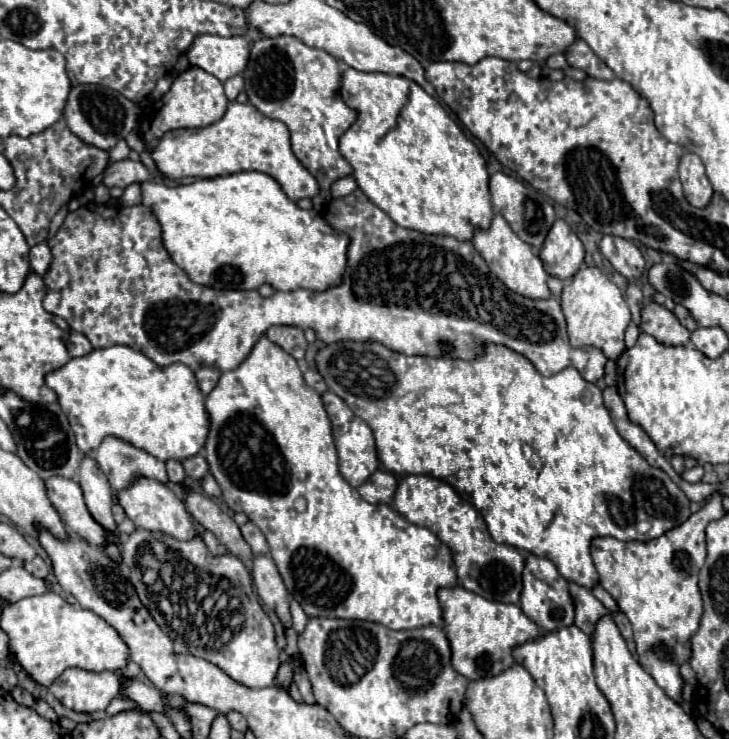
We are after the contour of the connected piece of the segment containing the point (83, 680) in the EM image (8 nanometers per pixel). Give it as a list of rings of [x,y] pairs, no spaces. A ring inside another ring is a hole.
[[[67,668],[51,686],[49,692],[69,710],[99,712],[119,692],[119,676],[115,672],[87,672],[81,668]]]

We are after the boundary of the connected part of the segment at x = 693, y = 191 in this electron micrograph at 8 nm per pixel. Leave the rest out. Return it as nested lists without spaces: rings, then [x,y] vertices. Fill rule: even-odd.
[[[687,152],[687,154],[681,158],[679,176],[681,176],[685,200],[687,200],[691,206],[703,208],[705,204],[711,202],[711,198],[713,198],[713,188],[711,188],[711,184],[709,184],[707,174],[705,174],[705,166],[703,166],[703,162],[701,162],[701,158],[699,158],[697,154]]]

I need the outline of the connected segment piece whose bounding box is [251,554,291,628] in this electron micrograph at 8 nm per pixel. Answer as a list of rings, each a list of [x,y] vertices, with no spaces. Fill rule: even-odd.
[[[263,554],[255,556],[251,576],[253,576],[253,584],[255,584],[261,600],[265,602],[265,606],[275,610],[275,614],[279,616],[279,620],[283,622],[285,628],[291,626],[287,588],[281,580],[281,574],[279,574],[275,562]]]

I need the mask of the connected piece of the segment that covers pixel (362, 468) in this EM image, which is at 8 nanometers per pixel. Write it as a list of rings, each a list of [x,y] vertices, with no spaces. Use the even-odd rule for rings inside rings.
[[[331,390],[323,394],[323,404],[325,410],[331,418],[333,424],[333,438],[337,446],[337,456],[339,456],[339,472],[341,476],[355,488],[359,488],[377,468],[379,468],[379,458],[377,458],[377,448],[375,448],[375,438],[367,422],[363,422],[359,416],[353,414],[353,410]]]

